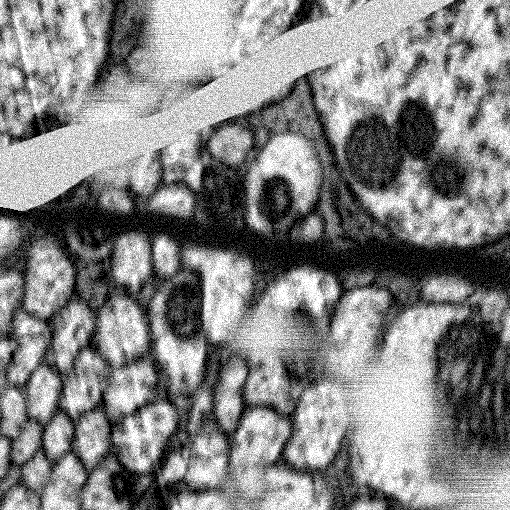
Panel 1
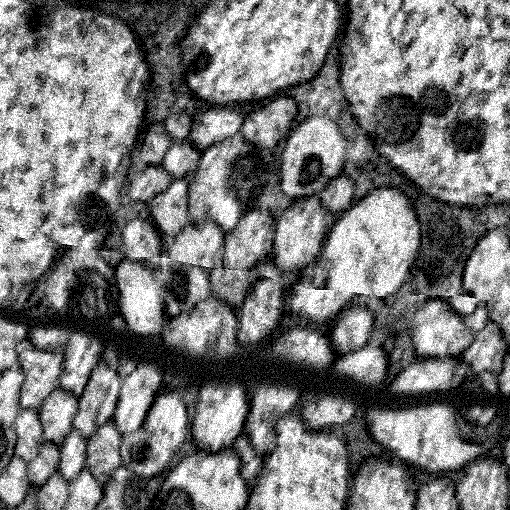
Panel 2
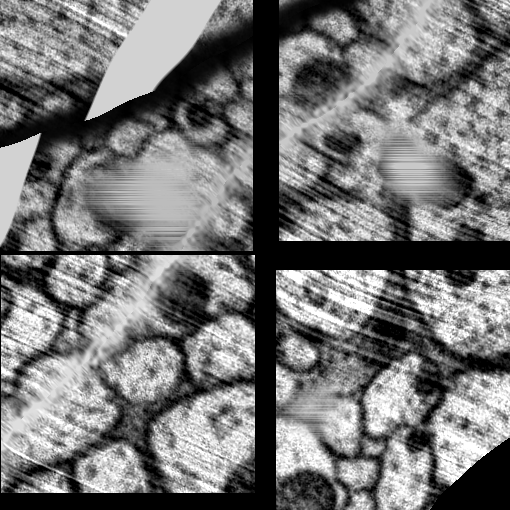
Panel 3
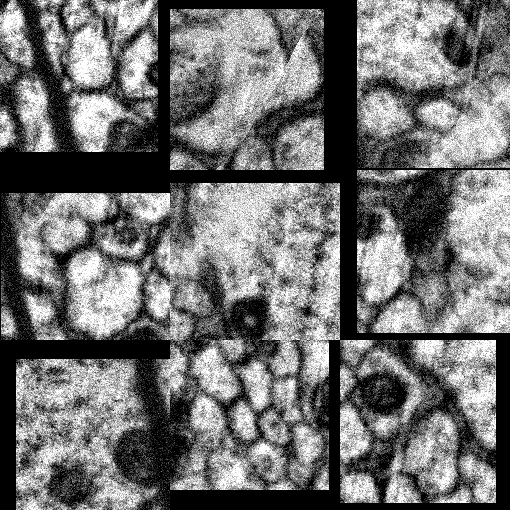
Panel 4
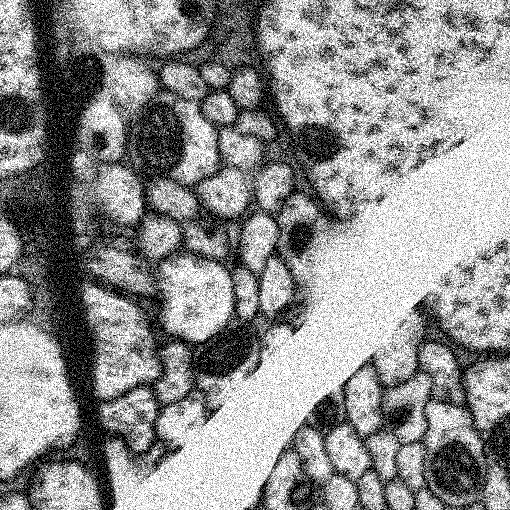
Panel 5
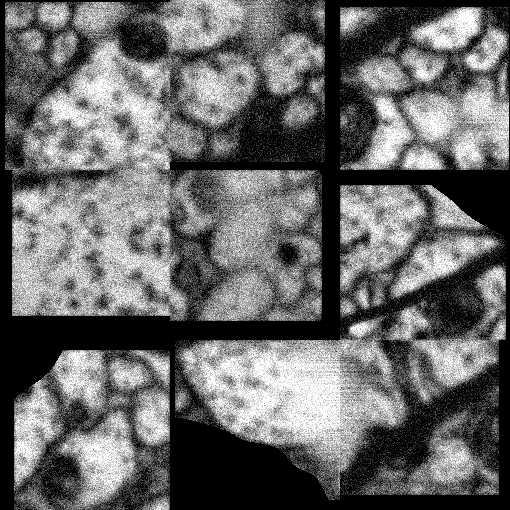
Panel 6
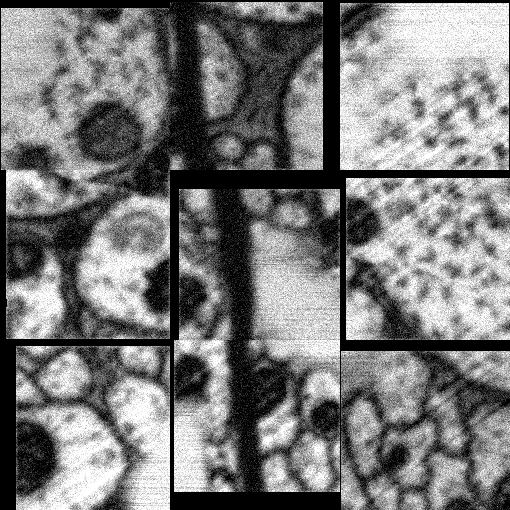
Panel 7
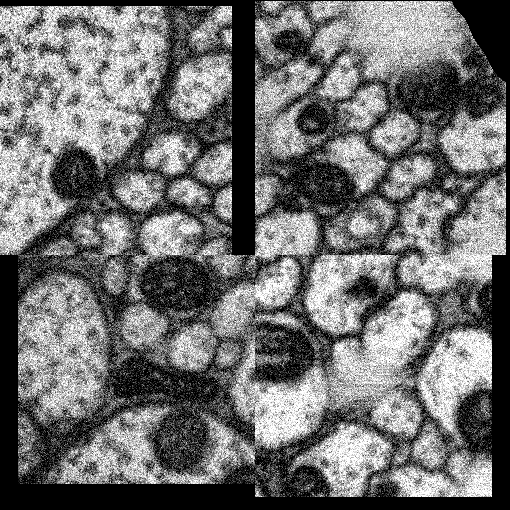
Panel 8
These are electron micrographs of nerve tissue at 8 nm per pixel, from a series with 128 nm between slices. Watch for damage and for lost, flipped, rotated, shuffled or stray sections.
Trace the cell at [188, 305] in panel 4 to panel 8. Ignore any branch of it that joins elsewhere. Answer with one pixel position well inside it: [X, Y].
[83, 229]

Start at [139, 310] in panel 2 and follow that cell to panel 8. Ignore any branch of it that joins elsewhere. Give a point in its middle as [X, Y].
[185, 191]

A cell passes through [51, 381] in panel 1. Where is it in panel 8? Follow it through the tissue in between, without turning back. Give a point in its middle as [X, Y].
[329, 38]

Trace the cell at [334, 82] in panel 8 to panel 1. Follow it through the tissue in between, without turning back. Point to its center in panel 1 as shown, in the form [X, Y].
[82, 388]

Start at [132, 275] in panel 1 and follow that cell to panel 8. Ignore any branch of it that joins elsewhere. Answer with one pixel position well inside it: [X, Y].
[220, 164]

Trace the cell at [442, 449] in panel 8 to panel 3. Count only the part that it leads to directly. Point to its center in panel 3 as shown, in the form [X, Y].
[358, 472]

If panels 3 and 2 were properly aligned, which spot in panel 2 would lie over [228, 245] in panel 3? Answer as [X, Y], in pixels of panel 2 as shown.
[279, 323]

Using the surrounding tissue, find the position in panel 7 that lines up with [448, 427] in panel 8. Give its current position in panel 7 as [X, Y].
[26, 416]

